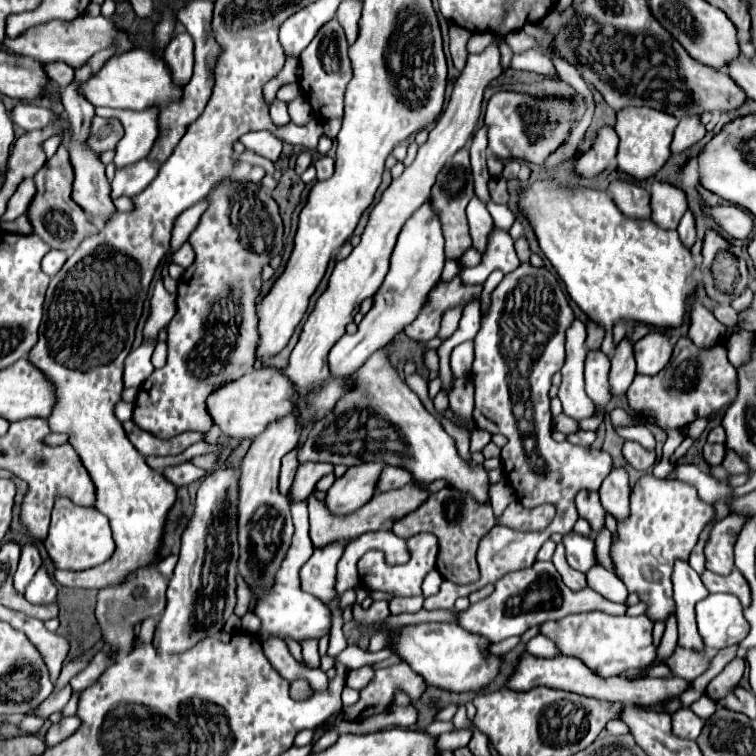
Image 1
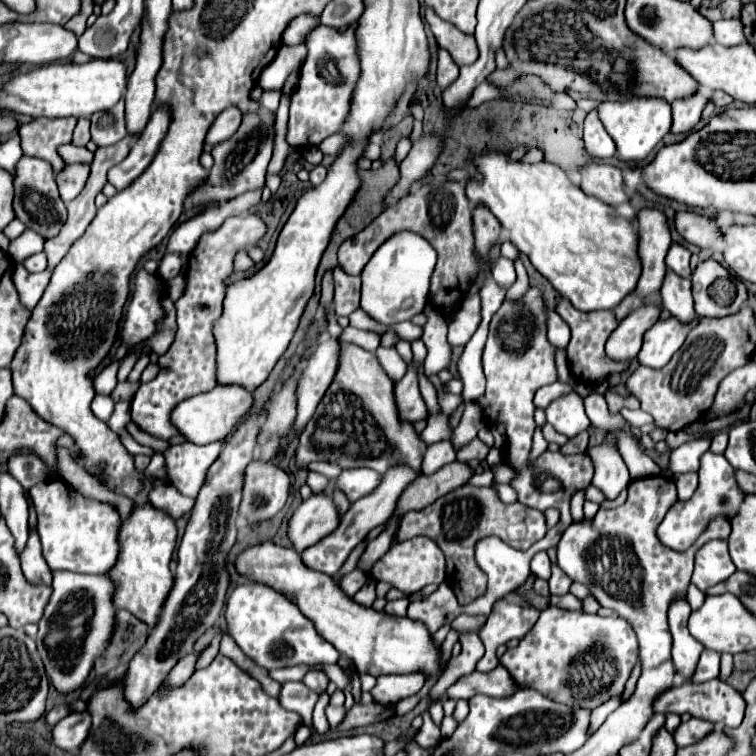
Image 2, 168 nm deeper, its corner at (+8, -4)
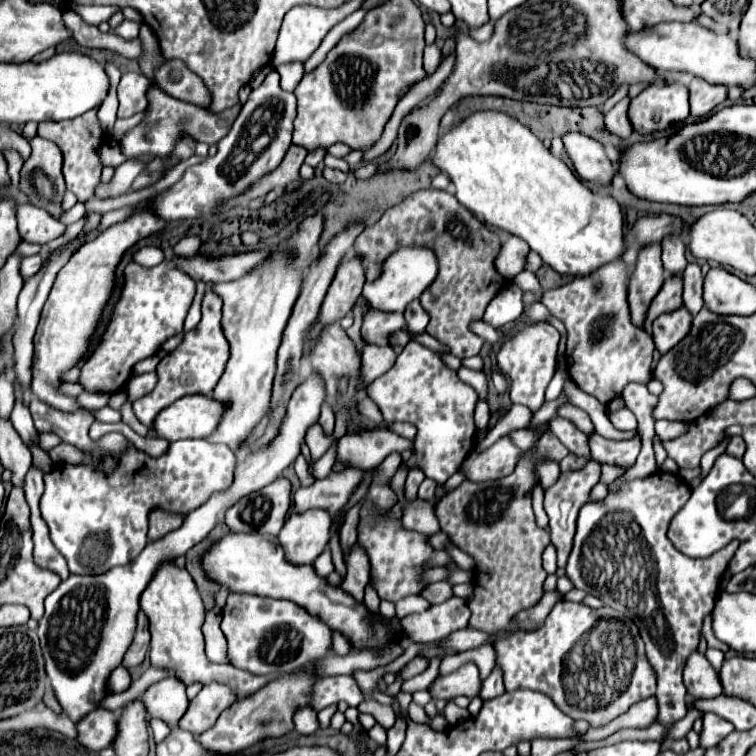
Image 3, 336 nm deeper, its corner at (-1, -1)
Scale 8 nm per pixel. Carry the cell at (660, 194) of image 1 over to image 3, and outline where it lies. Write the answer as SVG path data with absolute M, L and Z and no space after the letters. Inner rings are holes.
M649 243L639 249L635 271L629 281L629 309L635 325L643 325L645 311L651 299L659 293L665 281L665 269L661 263L661 243Z

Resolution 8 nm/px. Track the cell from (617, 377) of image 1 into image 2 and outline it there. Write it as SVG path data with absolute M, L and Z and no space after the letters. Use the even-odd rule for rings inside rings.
M642 304L628 318L624 318L618 328L612 332L612 338L606 342L606 352L614 360L632 360L640 352L642 336L652 328L660 318L662 306Z

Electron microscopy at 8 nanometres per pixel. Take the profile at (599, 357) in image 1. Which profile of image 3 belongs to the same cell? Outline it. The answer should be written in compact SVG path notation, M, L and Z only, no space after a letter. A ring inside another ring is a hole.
M621 409L621 411L615 411L615 413L609 413L609 419L617 429L623 429L623 431L637 429L637 419L629 409Z

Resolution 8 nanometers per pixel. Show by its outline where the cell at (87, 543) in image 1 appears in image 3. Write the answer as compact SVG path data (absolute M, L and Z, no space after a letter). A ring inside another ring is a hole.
M205 439L203 441L173 441L169 445L167 453L157 457L157 459L149 457L147 453L135 449L129 443L127 453L123 453L119 457L119 467L109 475L95 471L95 467L91 467L91 465L55 465L51 473L45 473L45 493L41 497L41 515L43 515L43 519L45 519L45 523L51 531L51 541L57 547L57 551L65 557L67 565L69 565L69 571L77 573L77 575L99 575L99 573L105 573L105 571L117 567L117 565L127 565L129 561L133 561L143 551L143 547L149 541L147 539L147 515L153 507L163 507L165 511L171 511L171 513L189 513L189 511L201 507L213 493L219 493L221 489L225 491L229 487L229 483L233 483L233 471L235 471L235 453L223 443L211 443L211 441L205 441Z

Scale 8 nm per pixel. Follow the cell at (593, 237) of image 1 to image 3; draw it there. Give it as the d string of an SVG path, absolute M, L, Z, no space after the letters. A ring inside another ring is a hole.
M479 111L467 117L463 123L439 137L431 161L449 175L457 187L457 199L469 211L473 211L481 221L521 237L533 251L541 255L543 263L547 263L559 275L587 277L599 267L617 261L625 251L625 219L619 203L613 197L599 197L593 193L567 167L565 161L553 157L549 149L525 125L505 113Z

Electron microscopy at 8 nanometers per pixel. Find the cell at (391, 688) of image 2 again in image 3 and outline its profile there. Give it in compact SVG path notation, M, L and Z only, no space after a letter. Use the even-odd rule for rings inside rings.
M415 657L415 659L411 659L411 661L397 673L397 679L399 679L401 683L405 683L407 679L423 673L427 667L429 667L429 659L427 659L427 657Z

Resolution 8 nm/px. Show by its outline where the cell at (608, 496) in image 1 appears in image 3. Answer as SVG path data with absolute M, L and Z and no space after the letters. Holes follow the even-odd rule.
M593 433L589 439L589 449L591 449L593 461L597 461L599 465L615 465L615 467L629 469L637 461L641 441L639 441L639 435L627 441L611 441Z

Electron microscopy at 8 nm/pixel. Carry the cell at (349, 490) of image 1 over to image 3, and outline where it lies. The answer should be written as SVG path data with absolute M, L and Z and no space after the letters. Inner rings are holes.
M323 509L291 513L279 533L279 543L285 547L289 561L313 563L331 539L333 517Z

